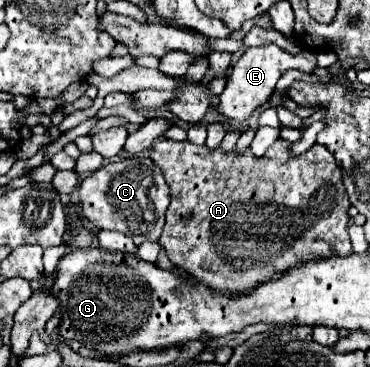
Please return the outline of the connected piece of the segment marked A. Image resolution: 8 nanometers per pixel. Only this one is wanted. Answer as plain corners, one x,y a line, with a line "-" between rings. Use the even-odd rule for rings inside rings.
164,139
164,141
156,141
150,147
150,159
162,169
162,175
170,187
170,207
166,211
166,225
160,237
160,245
166,249
168,259
178,265
180,269
188,271
190,275
194,275
198,281
208,283
208,287
216,287
216,291
246,291
246,289
254,289
260,283
266,283
268,279
276,279
282,275
282,271
288,271
296,265
300,265
302,261
316,261
316,259
326,259
332,255
350,255
352,253
352,245
350,245
350,237
348,237
348,195
344,191
344,183
342,183
342,171
338,167
338,163
332,159
332,155
328,155
326,147
322,145
312,145
304,155
300,157
290,157
290,143
286,141
276,141
264,157
256,159
250,149
246,149
244,155
224,155
220,149
216,151
208,151
208,147
204,145
192,145
190,141
172,141
172,139

